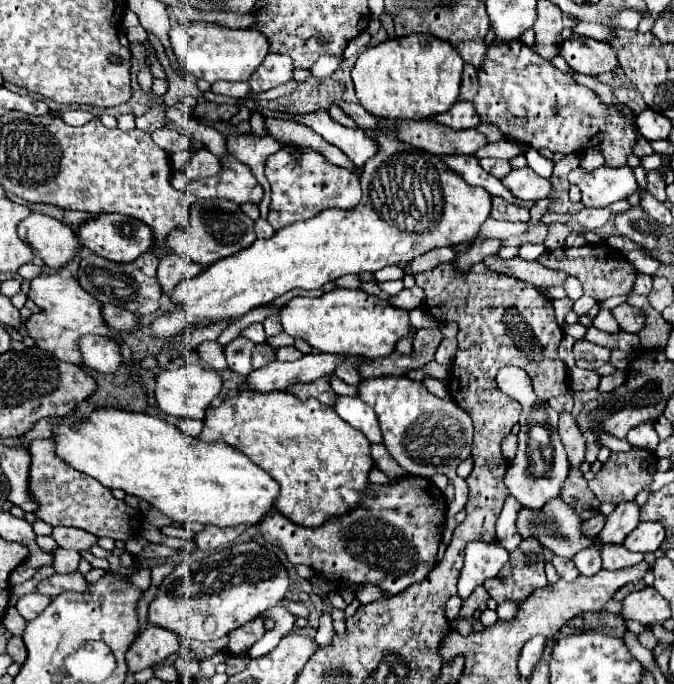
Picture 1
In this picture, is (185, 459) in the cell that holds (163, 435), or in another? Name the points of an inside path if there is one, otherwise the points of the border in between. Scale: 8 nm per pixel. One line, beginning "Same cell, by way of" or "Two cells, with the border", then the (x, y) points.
Same cell, by way of (170, 450)

